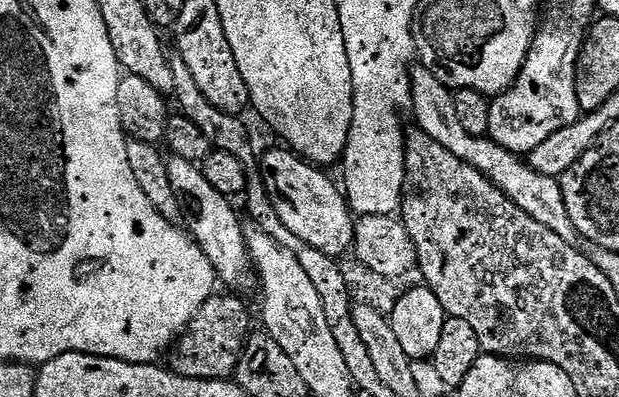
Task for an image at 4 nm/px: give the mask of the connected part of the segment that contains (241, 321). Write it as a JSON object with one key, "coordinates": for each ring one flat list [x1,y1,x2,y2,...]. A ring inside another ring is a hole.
{"coordinates":[[226,294,230,295,203,298,190,326,178,336,168,355,169,366,178,375,193,379,230,379,237,372,246,340,252,334,250,311,237,299,237,294]]}

